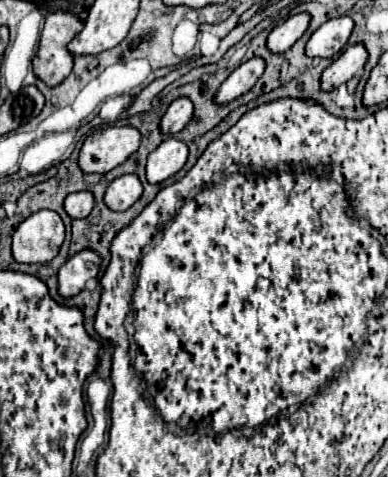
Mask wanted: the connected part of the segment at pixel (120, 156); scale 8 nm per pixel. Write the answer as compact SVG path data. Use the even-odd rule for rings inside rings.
M107 126L85 138L79 166L83 172L109 172L117 164L123 164L141 142L141 134L135 126Z

